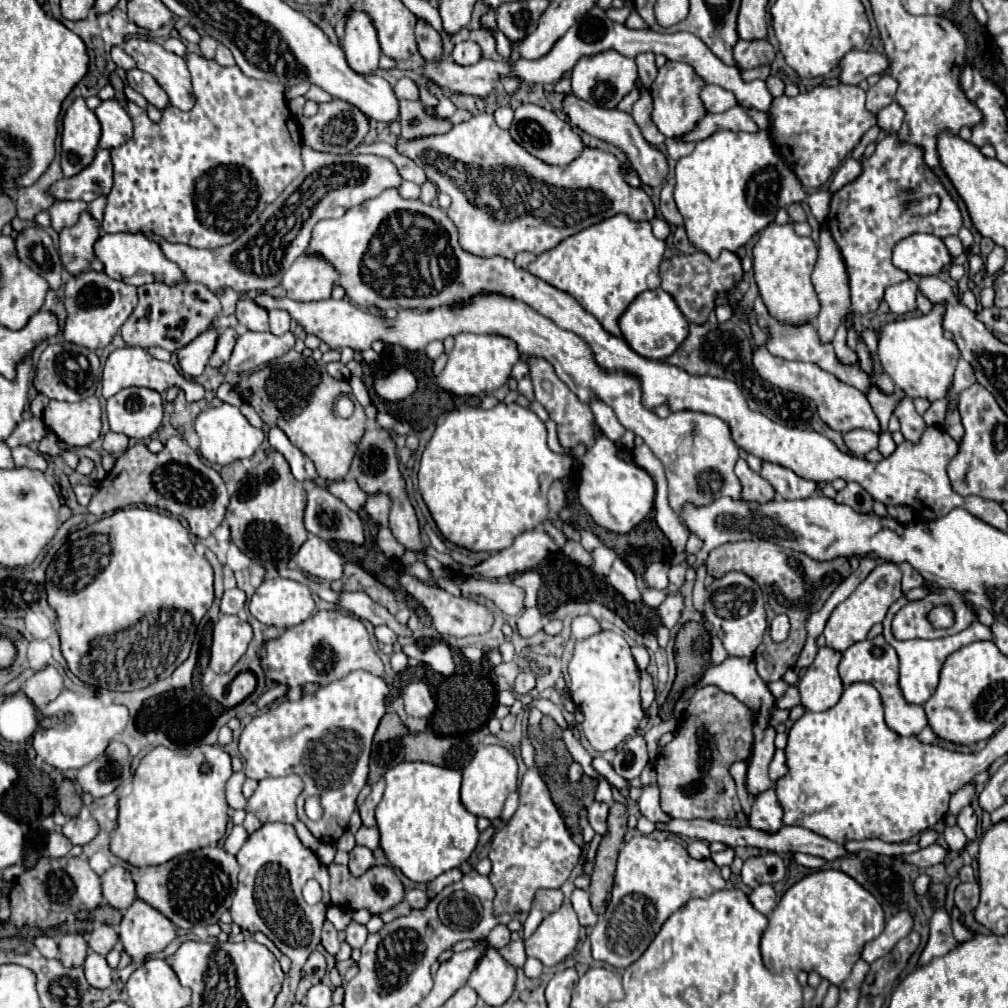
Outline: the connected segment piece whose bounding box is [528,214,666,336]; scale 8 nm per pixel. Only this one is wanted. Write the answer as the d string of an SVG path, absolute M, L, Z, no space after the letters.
M618 214L562 240L552 250L538 254L528 270L550 286L574 296L608 334L622 336L618 318L640 292L660 286L658 268L664 250L666 244L652 234L650 222L632 222L628 216Z

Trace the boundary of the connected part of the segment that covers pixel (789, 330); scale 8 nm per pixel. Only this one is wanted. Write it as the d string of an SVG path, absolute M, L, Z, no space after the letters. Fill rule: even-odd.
M756 298L756 302L754 302L754 312L758 314L760 326L766 328L768 334L770 334L770 340L768 340L768 344L766 344L766 348L768 348L770 354L780 356L780 358L784 358L784 360L812 362L812 364L820 366L822 370L834 374L840 382L858 388L862 394L868 394L868 386L870 386L870 376L868 376L868 372L864 372L862 366L848 366L848 364L840 362L840 360L836 358L834 350L832 350L832 344L820 344L818 334L816 334L816 330L814 330L812 324L802 324L802 326L794 326L794 328L792 328L792 326L786 326L786 324L776 322L776 320L768 314L768 310L766 310L766 306L764 306L764 302L762 302L760 298Z

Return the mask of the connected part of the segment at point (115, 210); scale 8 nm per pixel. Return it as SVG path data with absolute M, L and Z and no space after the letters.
M186 54L186 64L188 64L188 70L192 74L192 88L194 88L194 98L196 98L196 104L190 112L182 112L174 106L166 106L162 110L162 118L158 122L152 122L148 118L148 114L144 112L144 108L136 106L130 100L124 102L124 108L134 122L134 136L126 144L112 150L114 186L108 194L108 204L106 204L106 210L104 210L102 228L104 228L104 232L132 232L132 234L134 232L152 232L152 234L158 234L160 238L164 238L166 242L186 244L186 246L192 246L192 248L220 248L220 246L226 246L226 244L234 242L240 234L244 234L244 230L258 220L258 214L270 202L274 202L284 192L284 188L300 174L300 170L304 168L302 156L300 156L302 138L300 138L300 132L298 132L296 118L290 114L290 110L286 106L284 84L248 78L240 72L238 66L220 66L218 62L206 60L200 54Z

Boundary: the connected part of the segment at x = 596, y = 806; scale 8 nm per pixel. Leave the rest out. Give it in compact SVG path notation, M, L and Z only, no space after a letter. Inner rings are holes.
M594 802L588 808L588 822L596 834L606 832L606 816L608 816L608 804L604 804L604 802Z

